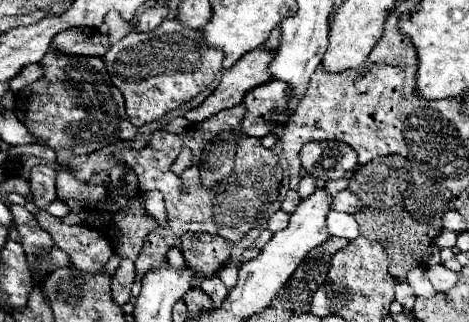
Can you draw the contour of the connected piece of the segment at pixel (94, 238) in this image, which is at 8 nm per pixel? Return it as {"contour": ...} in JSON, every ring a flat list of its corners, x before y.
{"contour":[[41,209,35,213,35,219,43,231,47,231,55,245,69,253,75,267,83,267,89,273,101,271,101,267,113,255,111,243,93,227,85,225,65,225,59,217]]}

